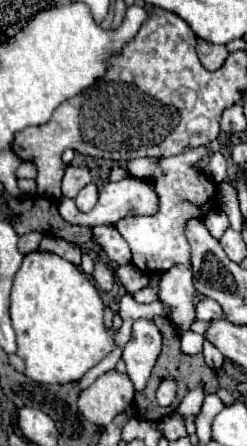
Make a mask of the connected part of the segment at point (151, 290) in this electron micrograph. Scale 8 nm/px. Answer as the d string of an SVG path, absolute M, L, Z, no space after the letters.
M151 280L147 288L143 288L143 290L135 292L135 294L131 294L131 298L133 298L135 302L149 304L149 302L153 302L153 300L155 300L155 290L157 290L157 280Z

